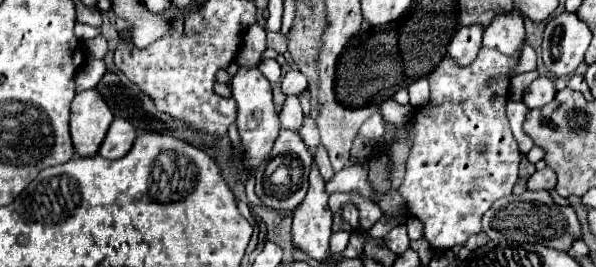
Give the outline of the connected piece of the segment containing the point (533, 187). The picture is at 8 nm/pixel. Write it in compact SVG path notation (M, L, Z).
M545 168L545 170L537 170L529 182L527 182L527 190L531 192L537 192L537 190L551 190L555 188L557 184L557 174L551 170L551 168Z

